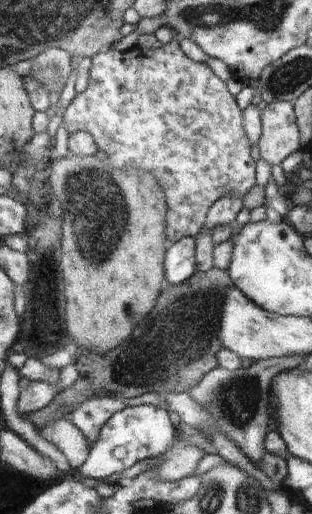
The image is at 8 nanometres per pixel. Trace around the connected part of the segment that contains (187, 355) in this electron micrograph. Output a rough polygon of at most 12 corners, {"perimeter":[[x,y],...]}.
{"perimeter":[[214,266],[163,286],[131,338],[83,352],[40,431],[109,395],[181,393],[219,365]]}

